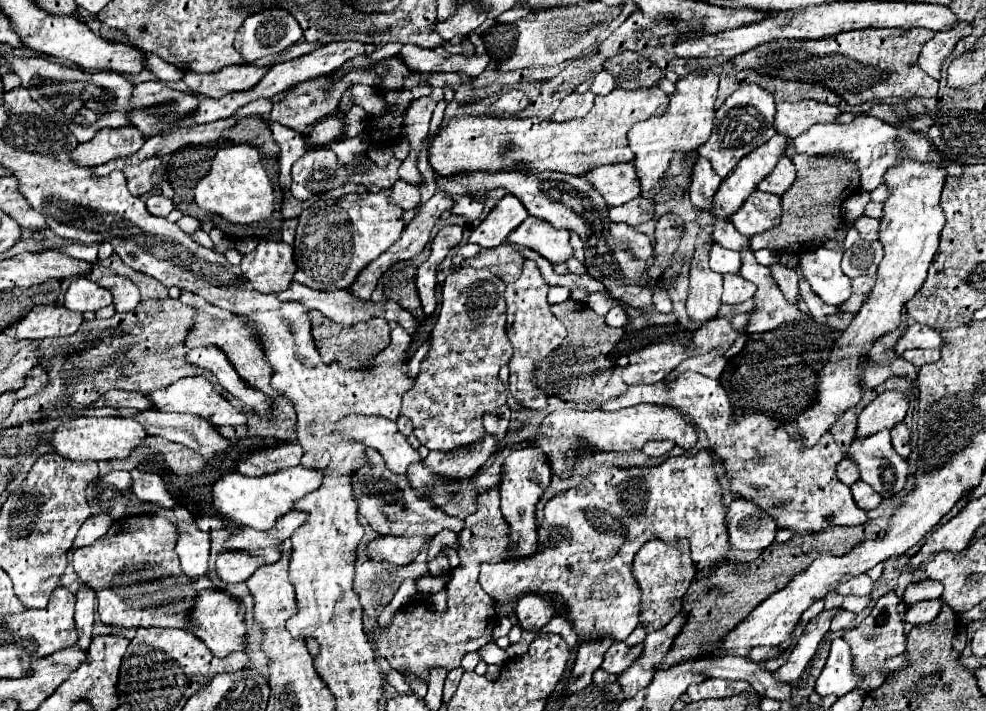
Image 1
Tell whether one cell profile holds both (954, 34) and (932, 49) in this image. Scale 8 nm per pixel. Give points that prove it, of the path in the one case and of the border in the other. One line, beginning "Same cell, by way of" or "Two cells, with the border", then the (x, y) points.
Same cell, by way of (938, 43)

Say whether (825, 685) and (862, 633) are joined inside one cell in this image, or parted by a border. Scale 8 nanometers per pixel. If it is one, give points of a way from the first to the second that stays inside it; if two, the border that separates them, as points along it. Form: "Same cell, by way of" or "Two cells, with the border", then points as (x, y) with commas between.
Two cells, with the border (842, 637), (843, 640), (845, 640), (845, 642), (851, 647), (851, 652), (854, 656), (857, 668), (862, 673), (865, 674), (861, 686)

